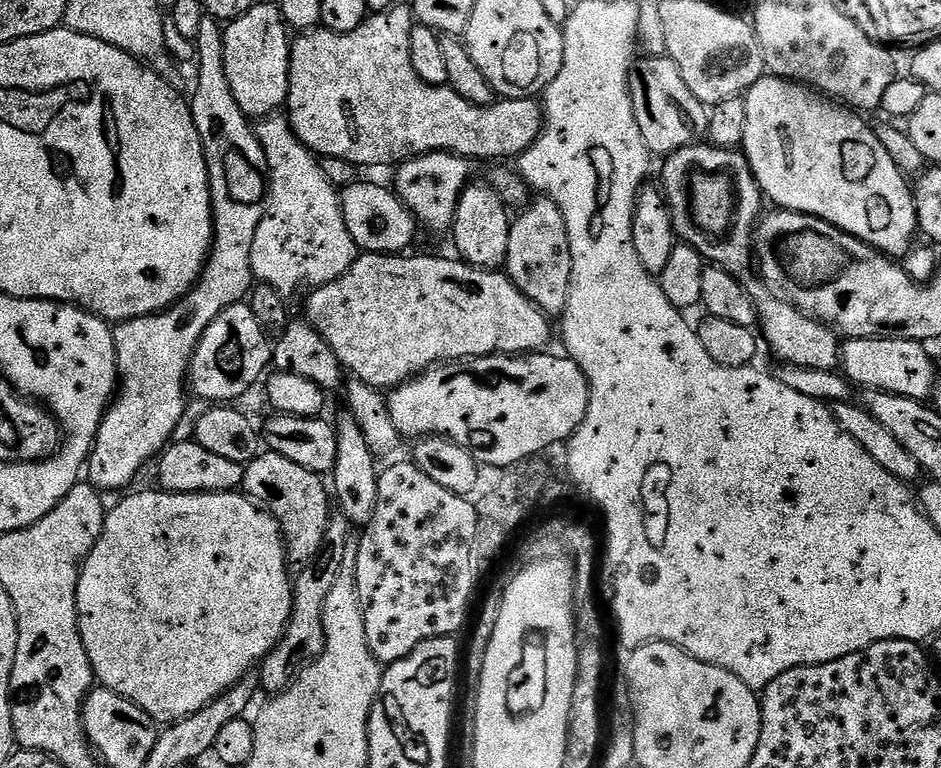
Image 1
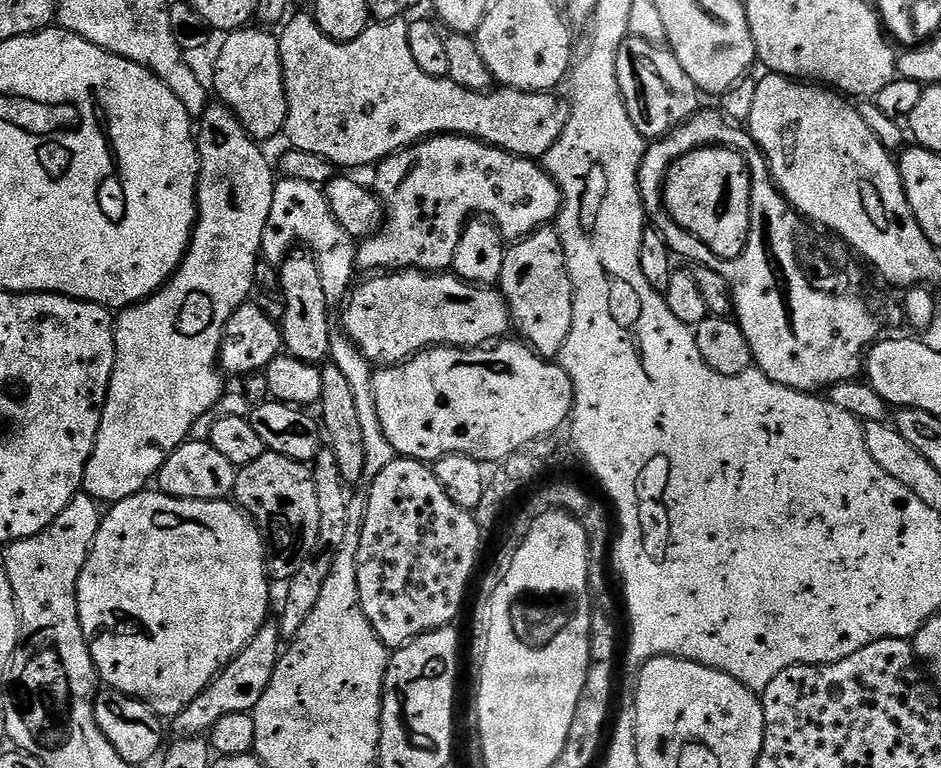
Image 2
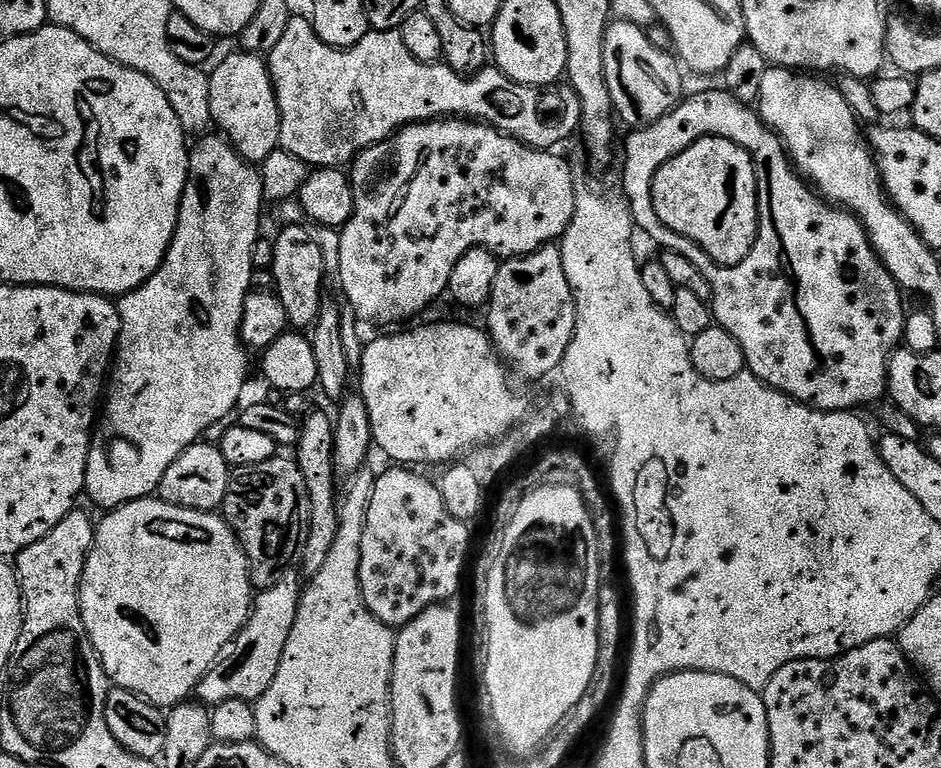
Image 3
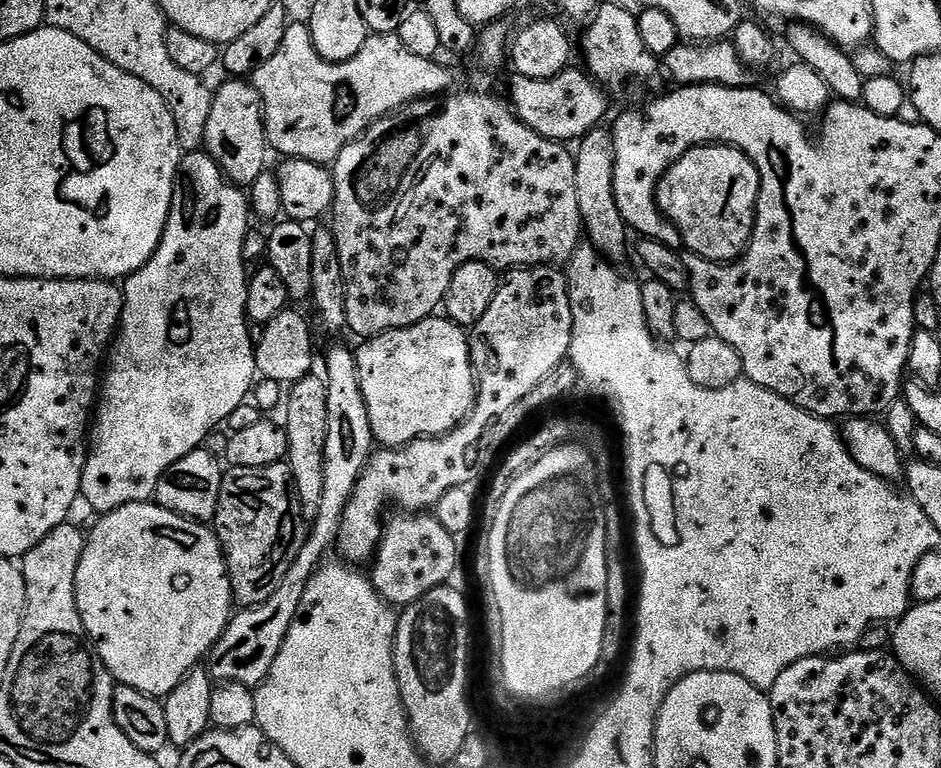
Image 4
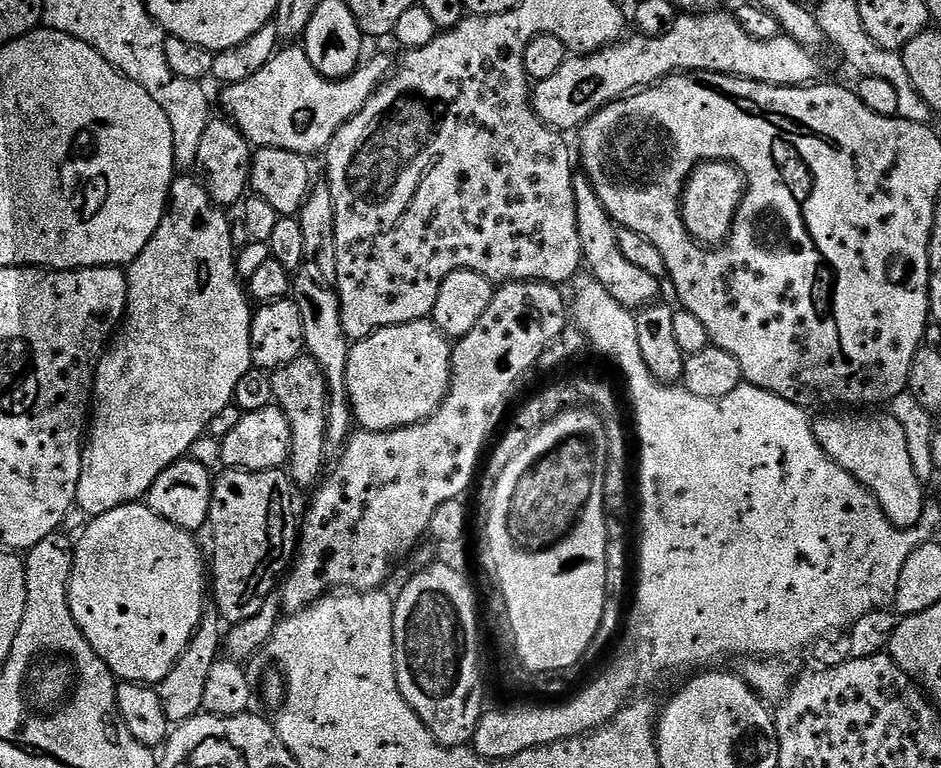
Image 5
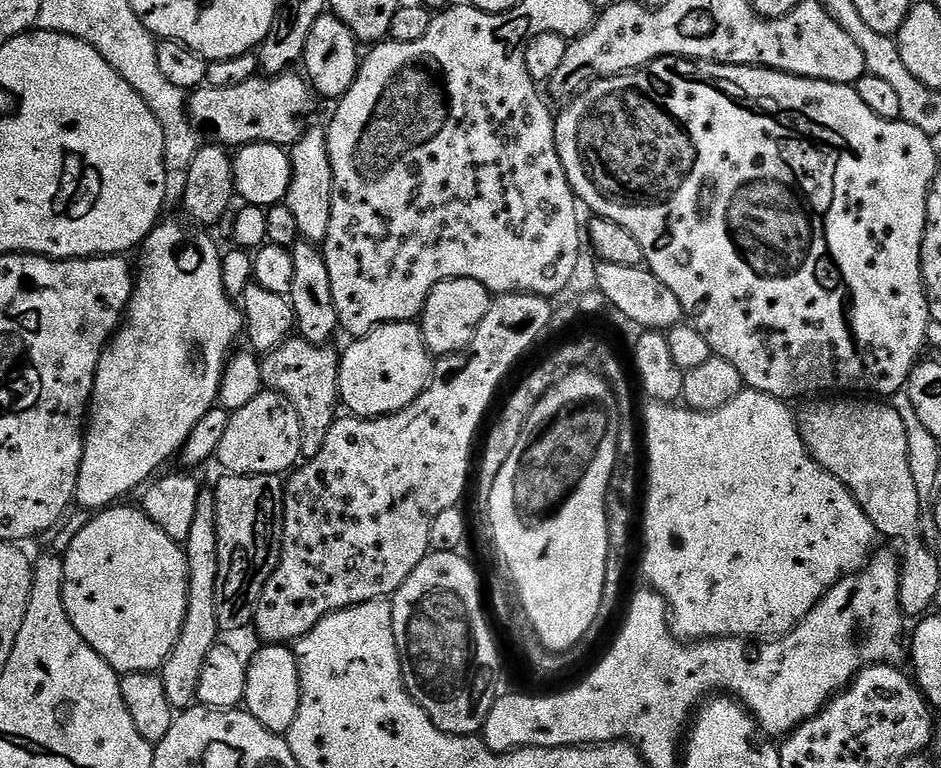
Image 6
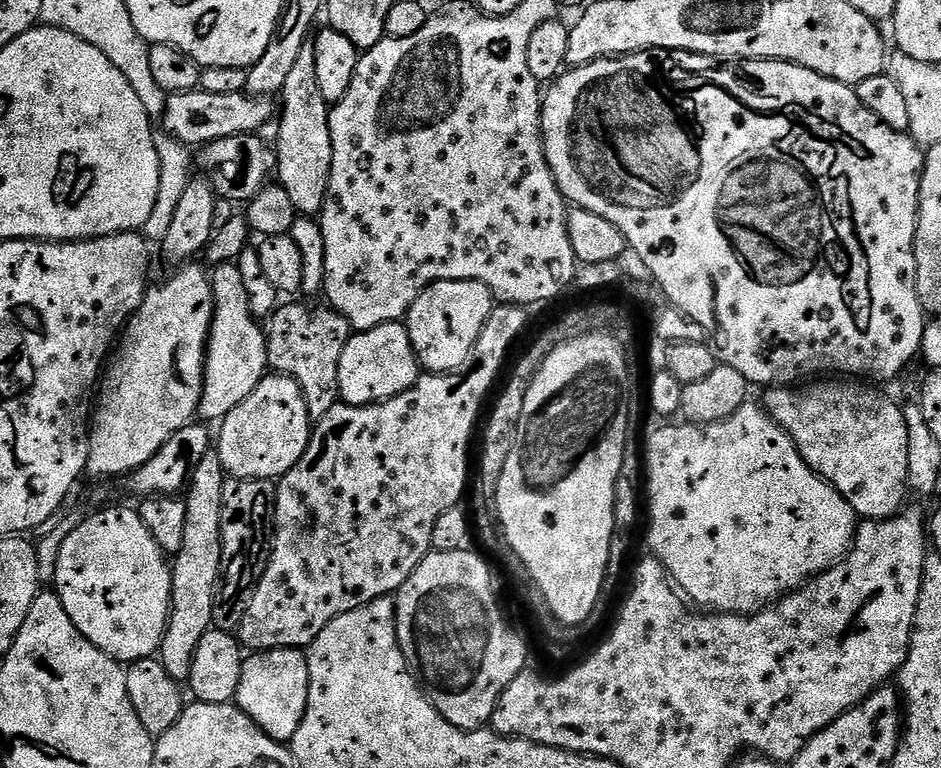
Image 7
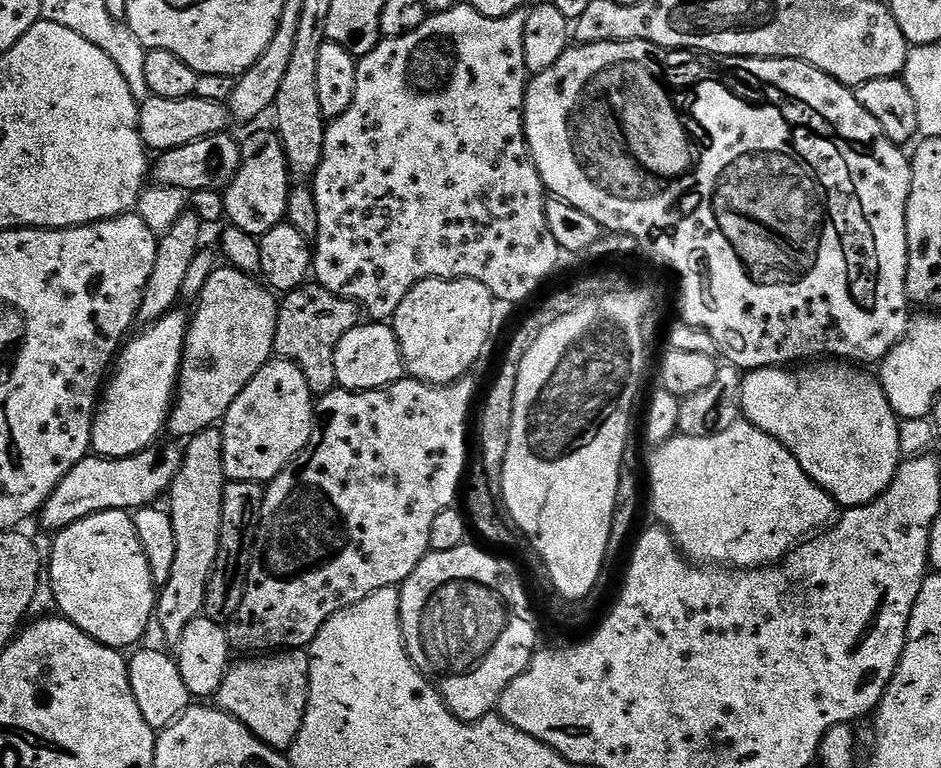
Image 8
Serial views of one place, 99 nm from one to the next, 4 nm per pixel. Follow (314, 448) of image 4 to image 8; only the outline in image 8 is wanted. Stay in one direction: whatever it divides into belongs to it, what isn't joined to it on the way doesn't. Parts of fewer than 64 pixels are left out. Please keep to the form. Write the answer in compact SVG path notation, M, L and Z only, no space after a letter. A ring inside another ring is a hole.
M315 282L303 284L279 301L274 334L275 355L299 366L302 374L306 374L306 382L313 397L325 396L337 387L334 350L338 350L338 342L342 342L346 330L354 330L354 326L361 323L361 320L362 309L353 300L330 294L330 290Z

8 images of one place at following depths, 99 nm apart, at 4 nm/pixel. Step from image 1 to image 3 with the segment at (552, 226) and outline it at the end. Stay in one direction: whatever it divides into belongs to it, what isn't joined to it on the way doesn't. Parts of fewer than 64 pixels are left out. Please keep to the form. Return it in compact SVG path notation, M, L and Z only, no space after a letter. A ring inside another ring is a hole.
M549 246L528 256L505 259L498 278L494 278L487 312L486 331L496 351L513 369L516 367L532 380L555 373L574 338L576 325L574 294L566 278L566 266L562 266L559 247Z

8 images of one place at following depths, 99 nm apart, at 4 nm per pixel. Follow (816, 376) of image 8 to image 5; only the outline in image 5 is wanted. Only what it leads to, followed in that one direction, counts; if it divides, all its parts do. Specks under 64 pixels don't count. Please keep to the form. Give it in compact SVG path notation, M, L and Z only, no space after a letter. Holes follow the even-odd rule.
M880 410L871 420L868 416L824 416L813 423L812 429L818 438L818 446L842 470L846 470L863 488L874 494L878 506L896 528L914 528L924 516L925 485L914 474L907 450L906 432L899 425L898 418Z

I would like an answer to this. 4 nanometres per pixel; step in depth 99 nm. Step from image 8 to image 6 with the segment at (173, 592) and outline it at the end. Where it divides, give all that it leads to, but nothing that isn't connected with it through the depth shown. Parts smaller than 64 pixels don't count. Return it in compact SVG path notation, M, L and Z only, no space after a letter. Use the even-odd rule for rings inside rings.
M212 490L201 491L198 498L198 511L190 526L190 538L182 541L188 563L188 609L182 622L182 632L174 650L166 658L160 669L162 686L166 686L166 698L174 710L191 708L197 703L198 682L202 682L202 666L206 666L206 654L221 639L218 626L218 530L216 529L216 493Z

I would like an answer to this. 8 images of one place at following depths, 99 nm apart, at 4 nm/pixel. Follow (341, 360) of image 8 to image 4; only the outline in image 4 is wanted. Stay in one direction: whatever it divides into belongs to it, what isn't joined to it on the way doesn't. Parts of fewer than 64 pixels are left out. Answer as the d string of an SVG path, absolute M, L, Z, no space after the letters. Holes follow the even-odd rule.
M447 315L428 316L422 322L395 328L380 336L365 339L354 355L358 362L358 378L362 398L366 398L366 414L370 414L372 438L386 448L403 448L421 438L443 436L467 418L476 403L476 374L472 371L470 336Z

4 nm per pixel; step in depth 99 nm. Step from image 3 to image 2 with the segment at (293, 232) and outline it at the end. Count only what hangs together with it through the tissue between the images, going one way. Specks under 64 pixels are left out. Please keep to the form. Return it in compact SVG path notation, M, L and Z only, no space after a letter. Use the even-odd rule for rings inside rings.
M300 246L283 257L284 265L280 268L280 292L284 295L284 320L282 335L287 355L298 358L307 364L319 365L329 359L332 350L333 321L328 321L330 306L326 302L326 290L322 290L322 274L315 256L307 248Z

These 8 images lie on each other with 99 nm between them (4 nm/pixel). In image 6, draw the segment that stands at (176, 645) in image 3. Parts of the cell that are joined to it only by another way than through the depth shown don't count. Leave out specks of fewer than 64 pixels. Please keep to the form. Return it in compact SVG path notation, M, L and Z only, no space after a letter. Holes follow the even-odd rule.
M113 506L95 513L96 516L89 522L85 528L80 528L76 532L76 537L68 544L68 549L62 552L64 557L64 605L66 606L66 614L70 614L70 622L74 622L74 630L78 630L78 634L82 634L82 638L86 638L86 642L90 642L90 646L110 667L121 674L130 672L154 672L159 673L164 667L166 658L170 654L170 650L174 650L174 646L178 642L178 634L182 632L182 622L186 618L186 610L188 609L188 563L186 562L186 554L182 547L181 541L168 537L164 531L158 530L158 526L154 526L154 522L150 522L150 518L139 507L136 508L120 508L124 506Z

